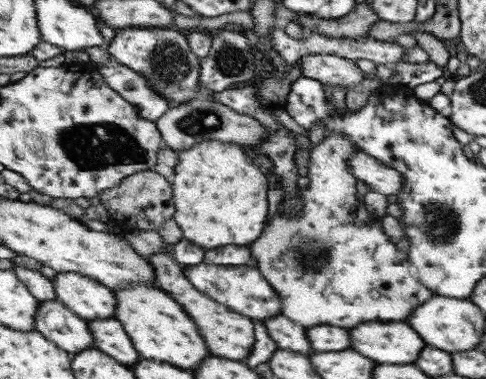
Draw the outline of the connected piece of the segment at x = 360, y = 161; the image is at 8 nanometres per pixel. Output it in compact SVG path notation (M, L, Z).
M364 151L352 155L348 164L356 178L368 183L372 191L385 196L397 195L401 191L403 174Z

